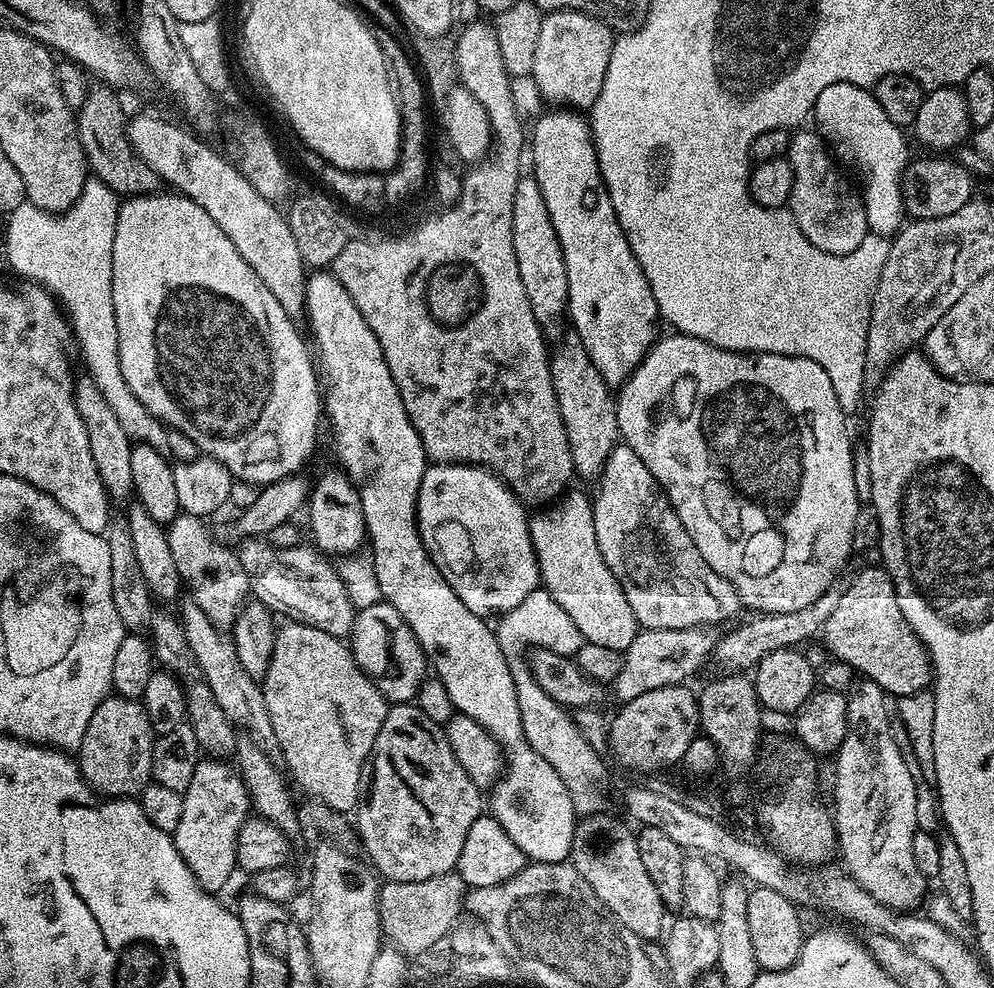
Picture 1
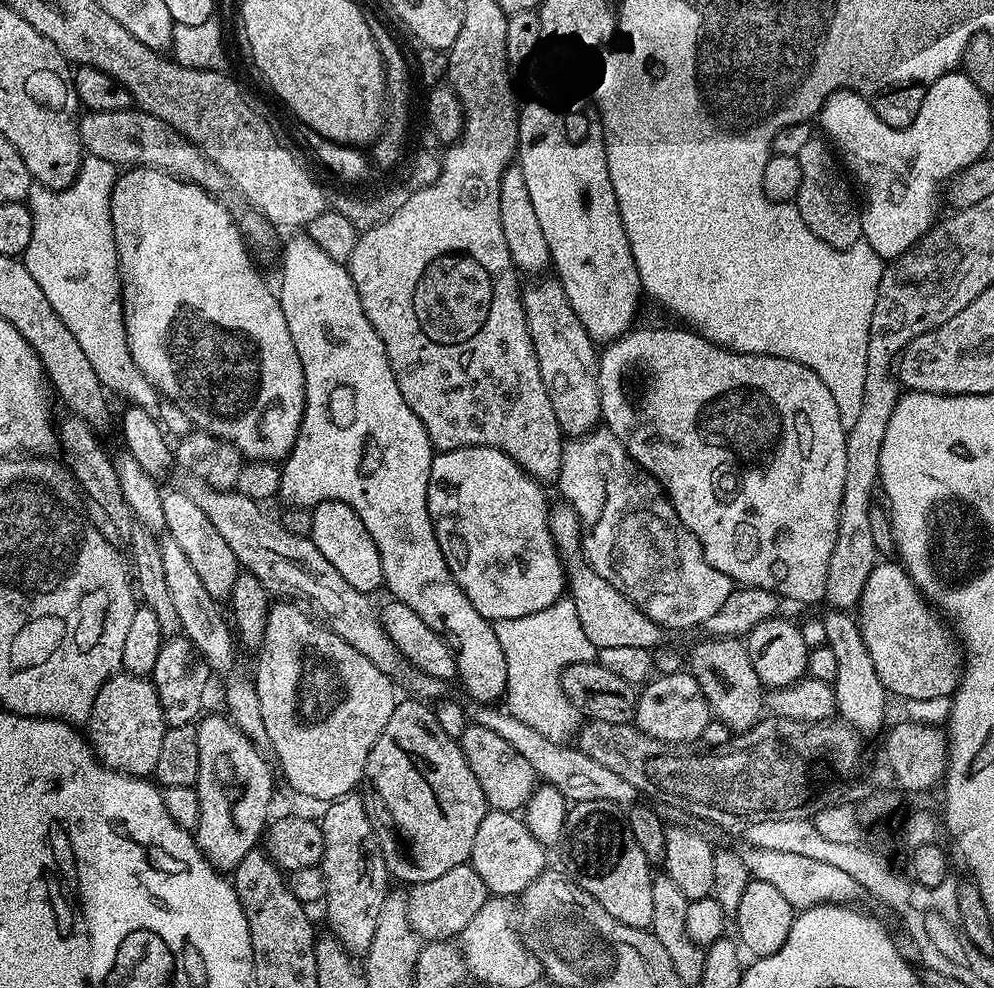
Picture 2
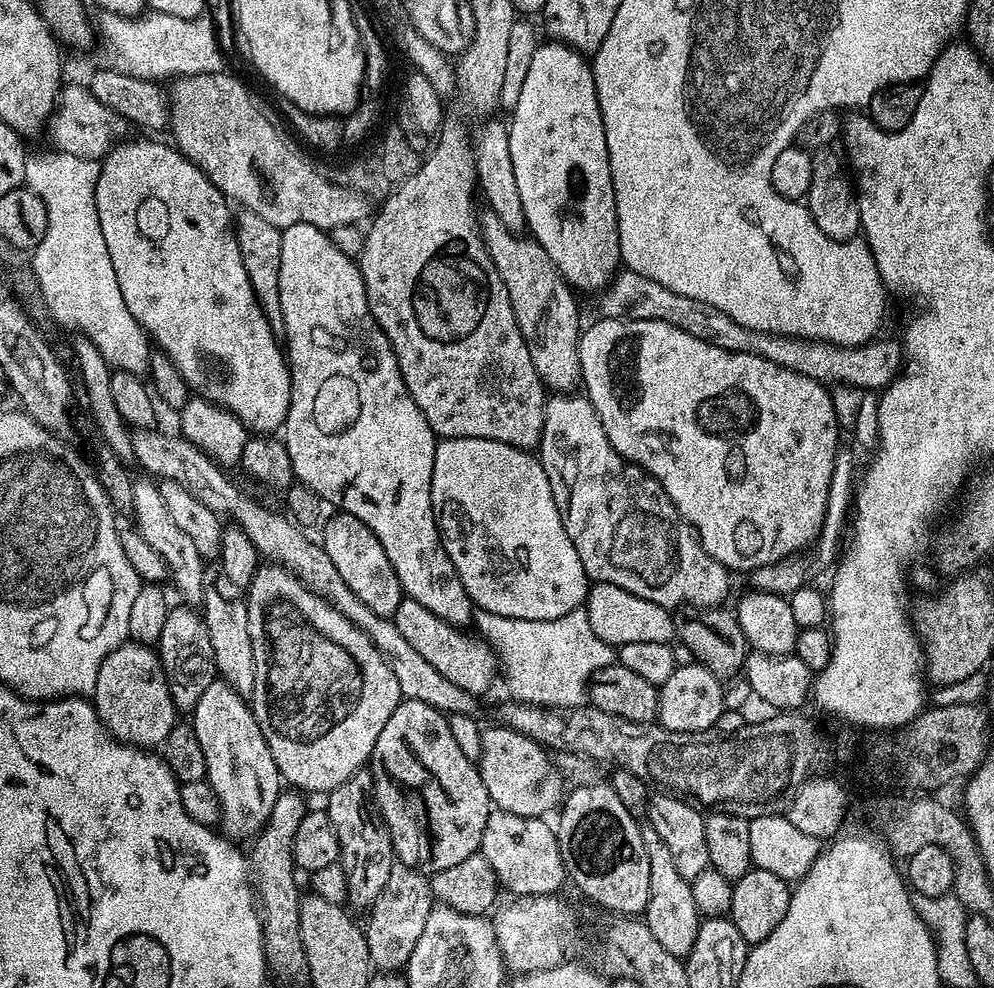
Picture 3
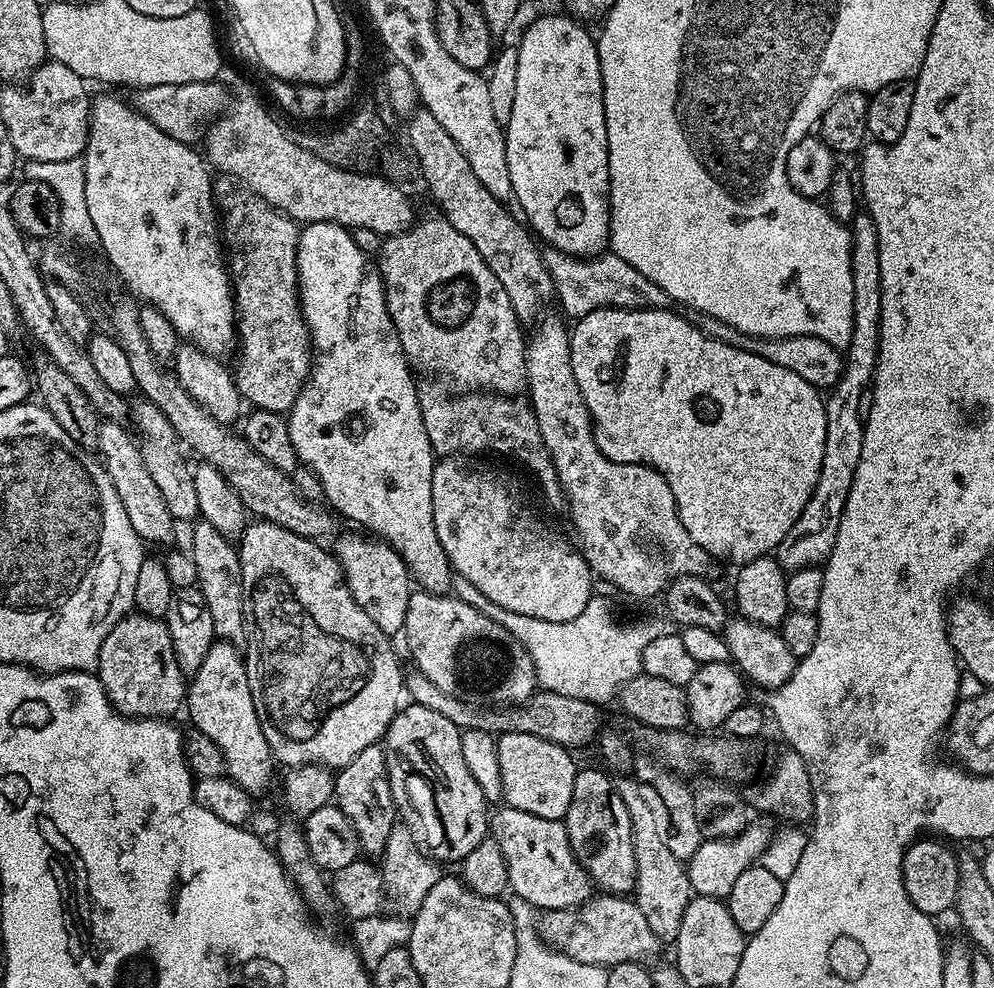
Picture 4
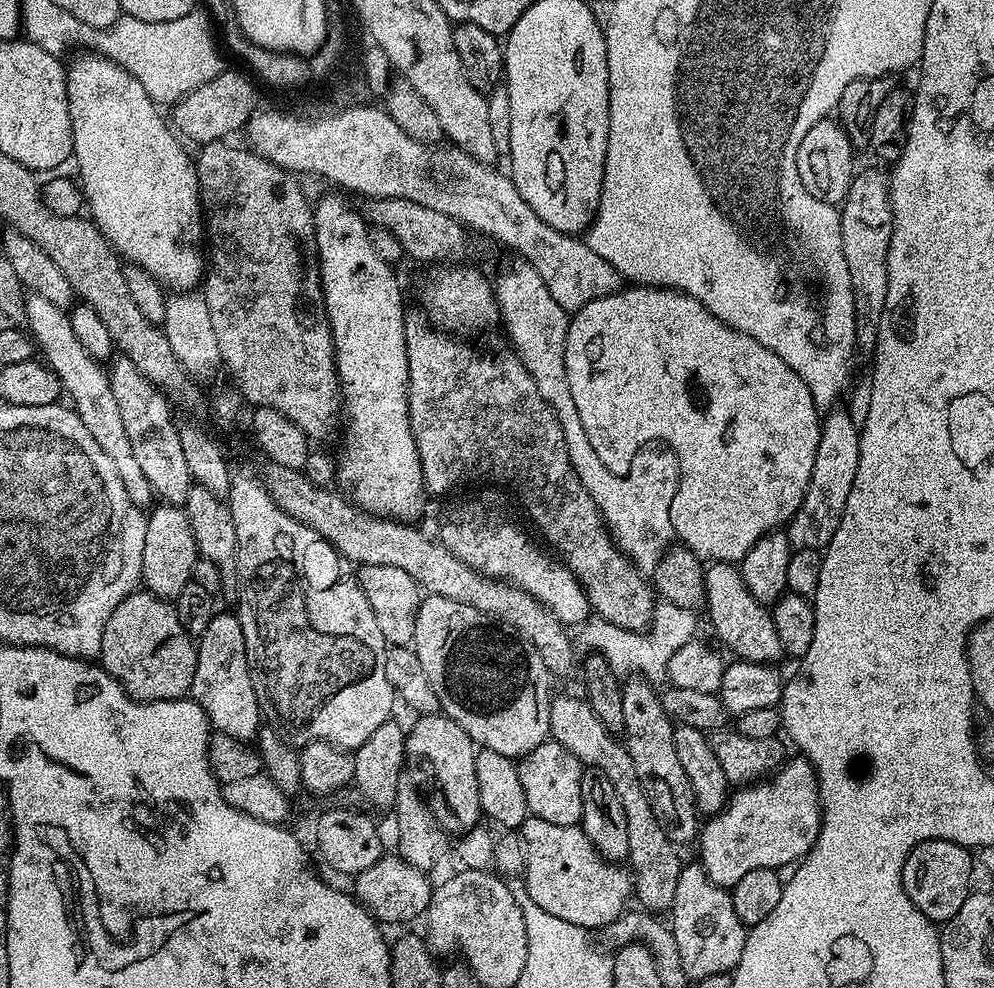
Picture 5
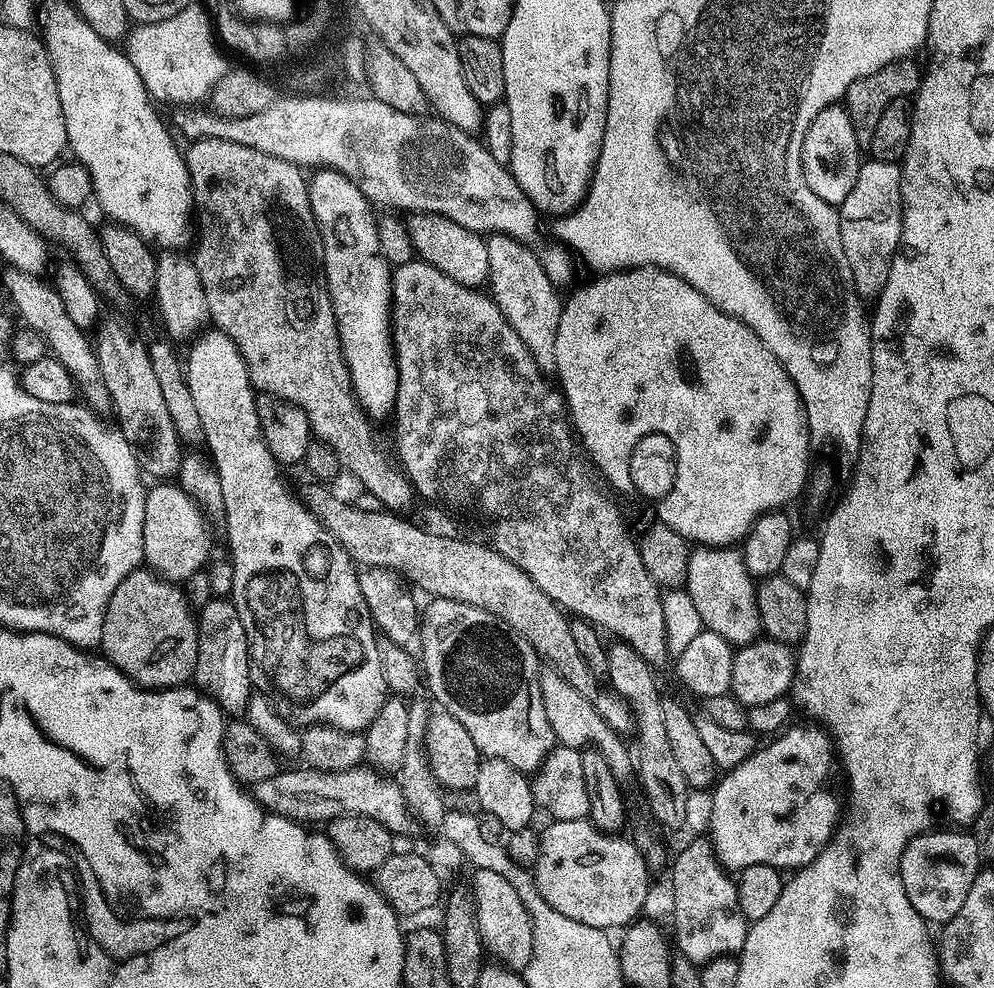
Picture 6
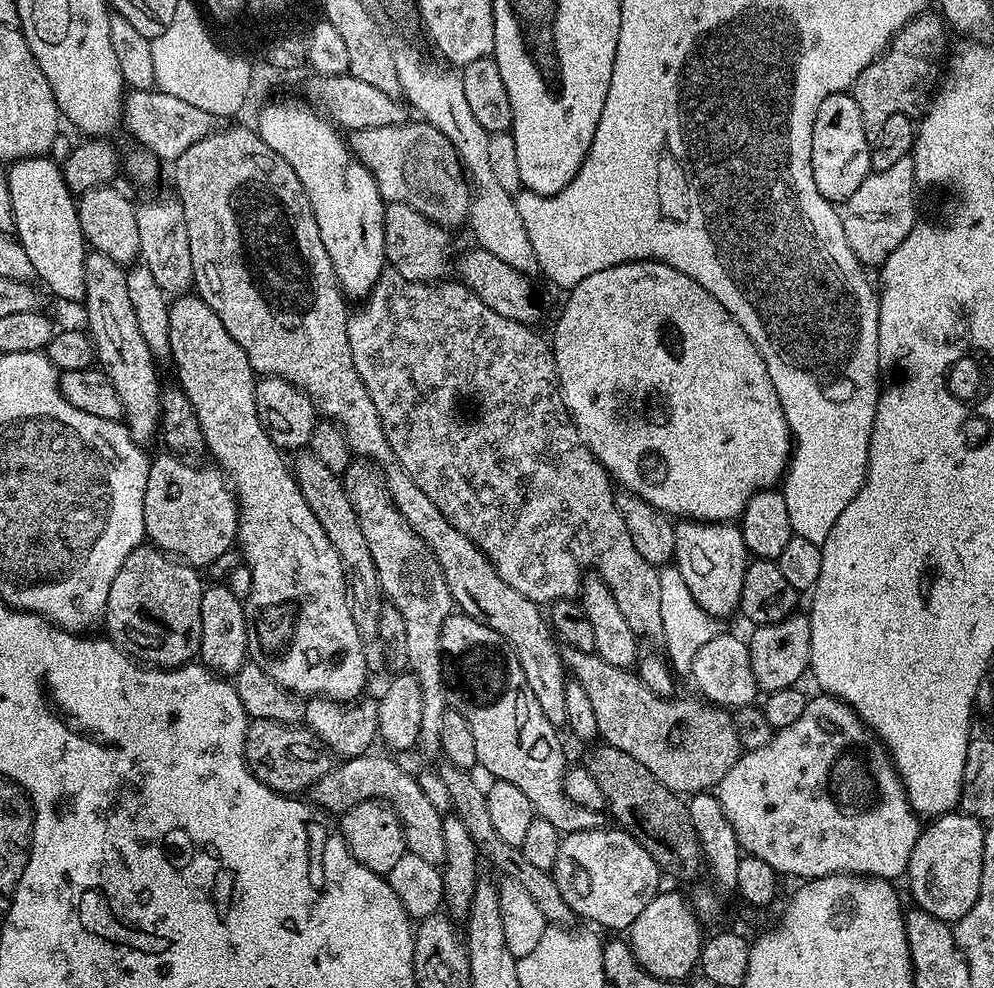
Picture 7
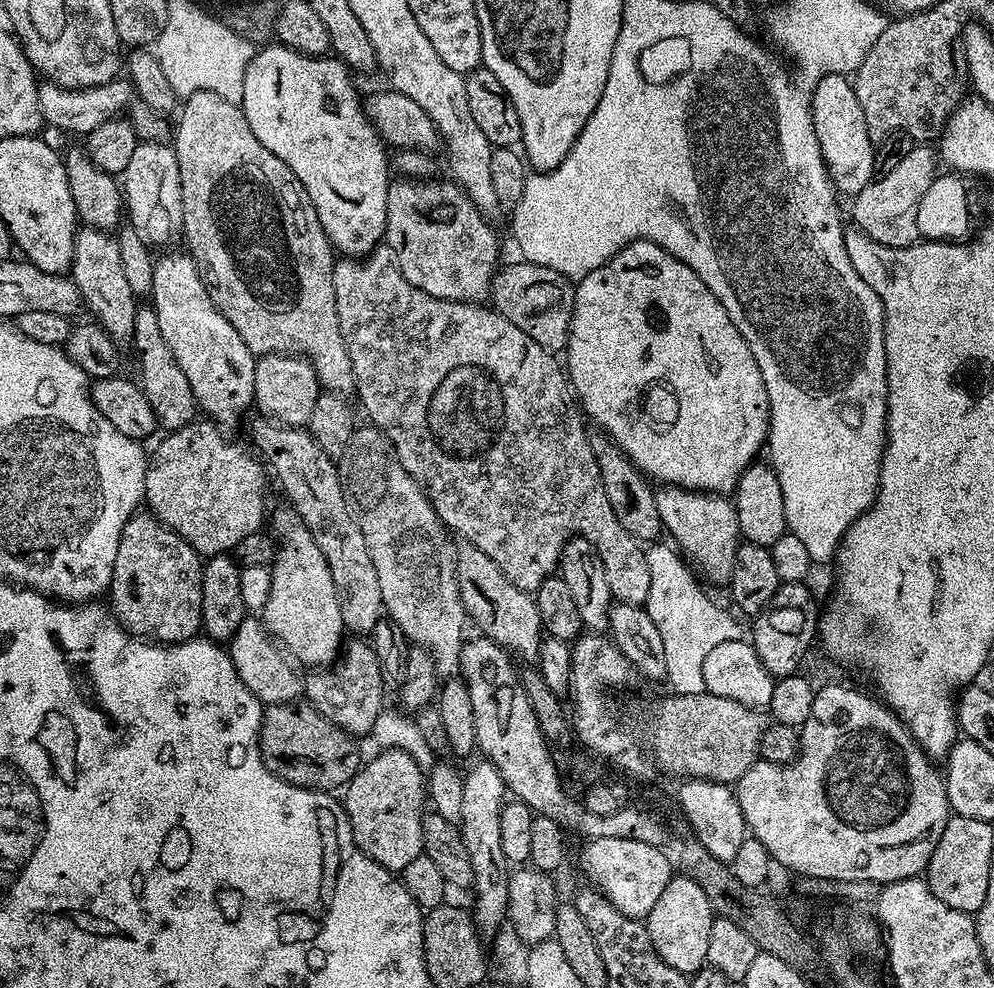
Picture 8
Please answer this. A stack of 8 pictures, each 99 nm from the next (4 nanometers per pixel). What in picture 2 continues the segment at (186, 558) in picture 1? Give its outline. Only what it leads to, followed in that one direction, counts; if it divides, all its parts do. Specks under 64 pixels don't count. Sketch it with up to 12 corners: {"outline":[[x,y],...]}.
{"outline":[[164,492],[166,532],[206,591],[229,599],[241,572],[206,510]]}

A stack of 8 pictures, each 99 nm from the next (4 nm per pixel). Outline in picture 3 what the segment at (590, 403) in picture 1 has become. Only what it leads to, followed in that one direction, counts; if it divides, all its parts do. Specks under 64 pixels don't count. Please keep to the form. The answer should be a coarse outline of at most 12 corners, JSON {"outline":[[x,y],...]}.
{"outline":[[531,235],[480,236],[545,389],[581,387],[577,293]]}

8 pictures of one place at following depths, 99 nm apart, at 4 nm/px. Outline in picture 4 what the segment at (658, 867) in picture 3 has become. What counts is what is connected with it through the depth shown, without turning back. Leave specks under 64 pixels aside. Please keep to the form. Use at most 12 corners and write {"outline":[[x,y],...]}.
{"outline":[[614,780],[634,838],[634,899],[661,942],[675,941],[694,893],[662,842],[640,784]]}

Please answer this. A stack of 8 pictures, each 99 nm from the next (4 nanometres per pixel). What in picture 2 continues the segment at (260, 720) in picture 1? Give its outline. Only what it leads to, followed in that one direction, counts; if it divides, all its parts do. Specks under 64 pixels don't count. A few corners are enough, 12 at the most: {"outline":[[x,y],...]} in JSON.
{"outline":[[159,541],[181,633],[213,673],[238,642],[178,542]]}

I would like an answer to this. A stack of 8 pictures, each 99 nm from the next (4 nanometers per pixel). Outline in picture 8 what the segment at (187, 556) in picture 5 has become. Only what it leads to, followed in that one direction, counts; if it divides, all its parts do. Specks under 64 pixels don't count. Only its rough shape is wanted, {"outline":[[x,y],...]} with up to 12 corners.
{"outline":[[211,419],[151,449],[151,515],[204,558],[266,524],[265,465]]}

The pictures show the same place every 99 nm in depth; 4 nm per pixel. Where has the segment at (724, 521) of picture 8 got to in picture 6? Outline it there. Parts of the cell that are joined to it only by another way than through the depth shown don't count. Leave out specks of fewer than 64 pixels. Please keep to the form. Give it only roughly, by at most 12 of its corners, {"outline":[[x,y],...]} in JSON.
{"outline":[[693,547],[684,584],[707,631],[761,635],[739,547]]}

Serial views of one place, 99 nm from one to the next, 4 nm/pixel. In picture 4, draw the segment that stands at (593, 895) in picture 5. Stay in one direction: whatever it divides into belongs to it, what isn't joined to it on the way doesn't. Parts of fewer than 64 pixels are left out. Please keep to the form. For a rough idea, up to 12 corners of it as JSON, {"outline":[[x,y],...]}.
{"outline":[[490,820],[508,887],[537,910],[579,909],[594,885],[563,820]]}

